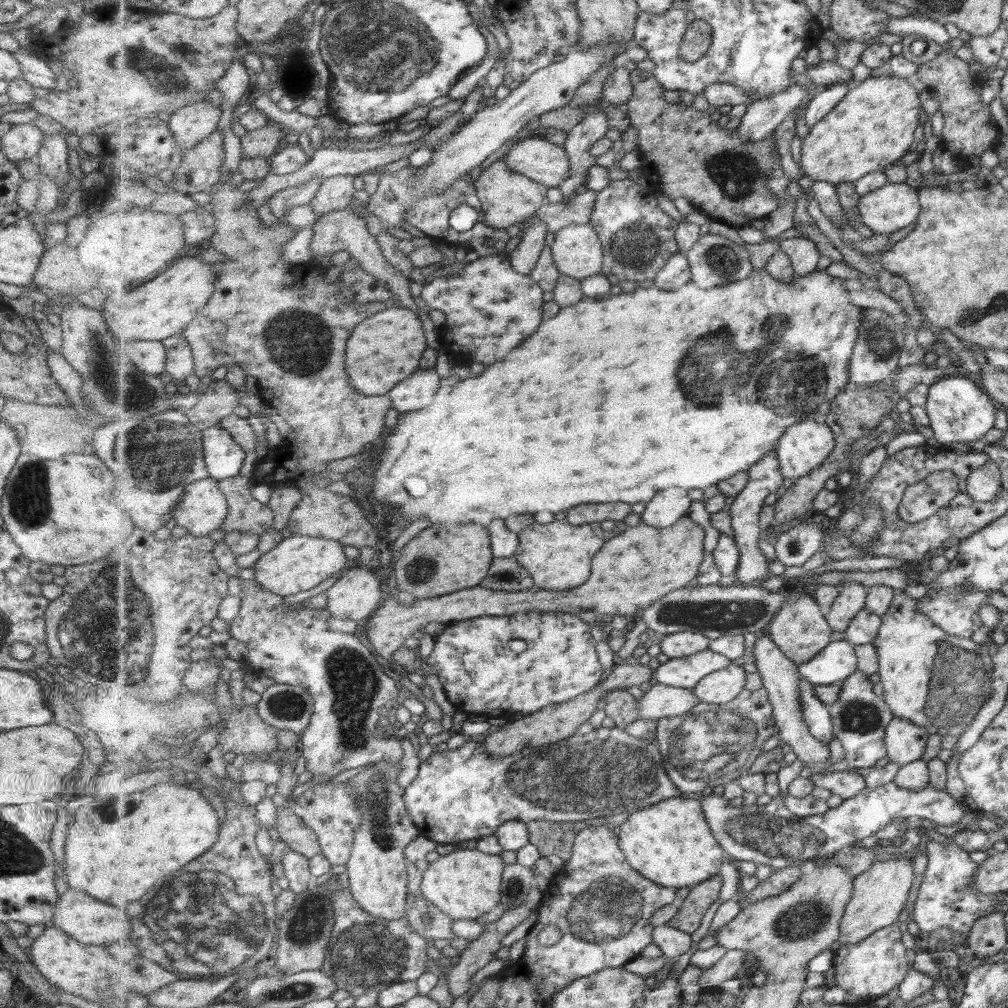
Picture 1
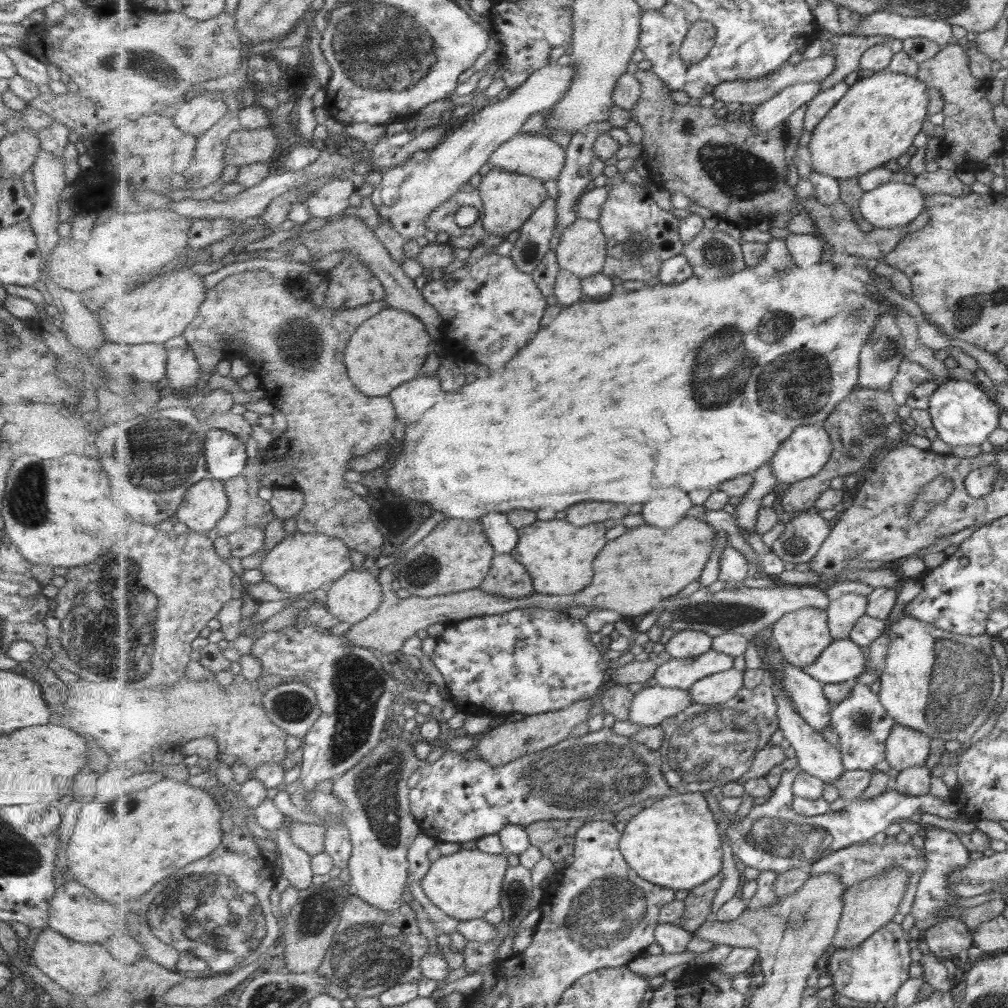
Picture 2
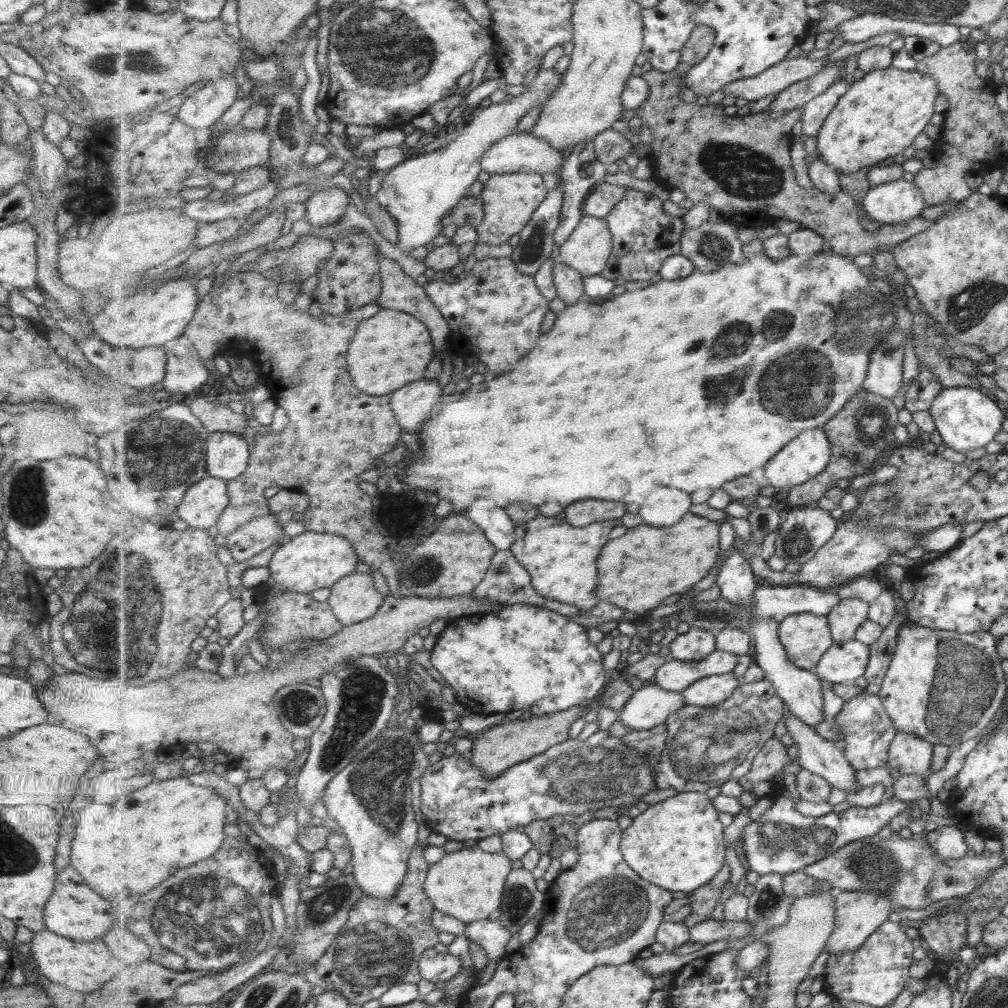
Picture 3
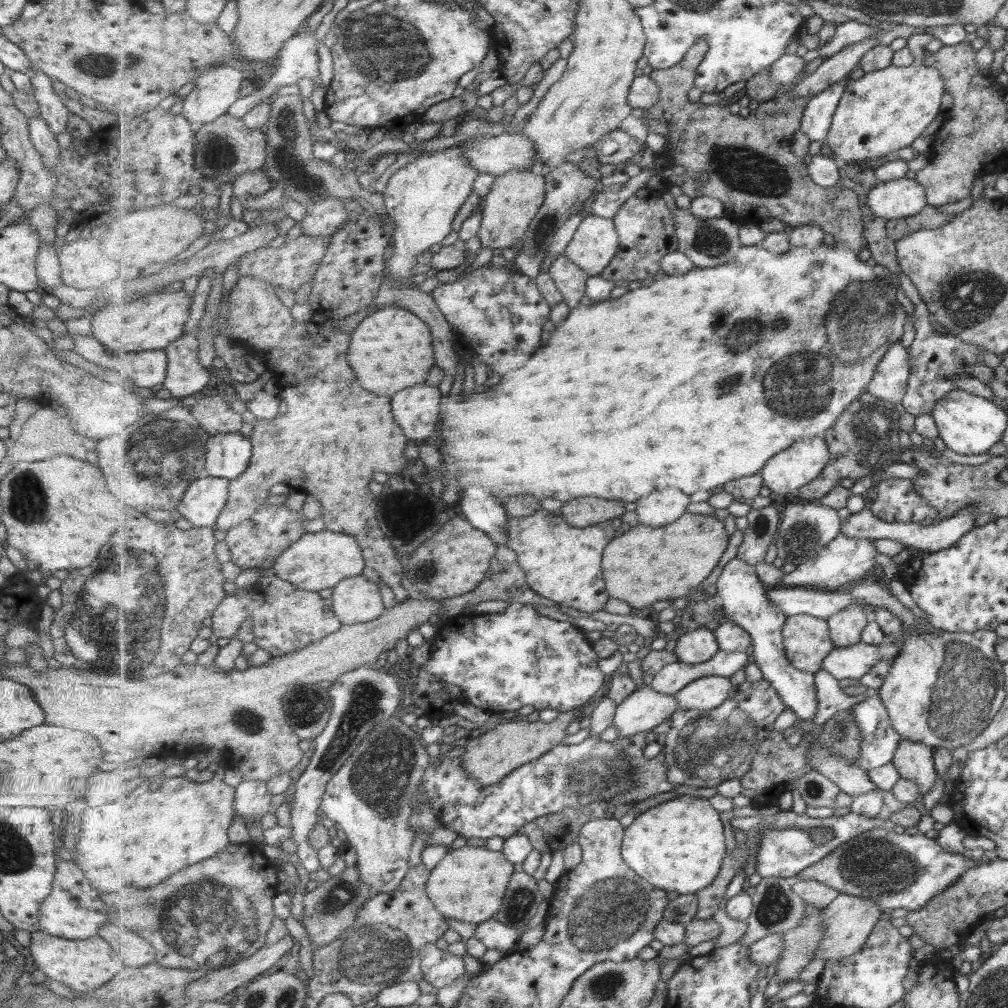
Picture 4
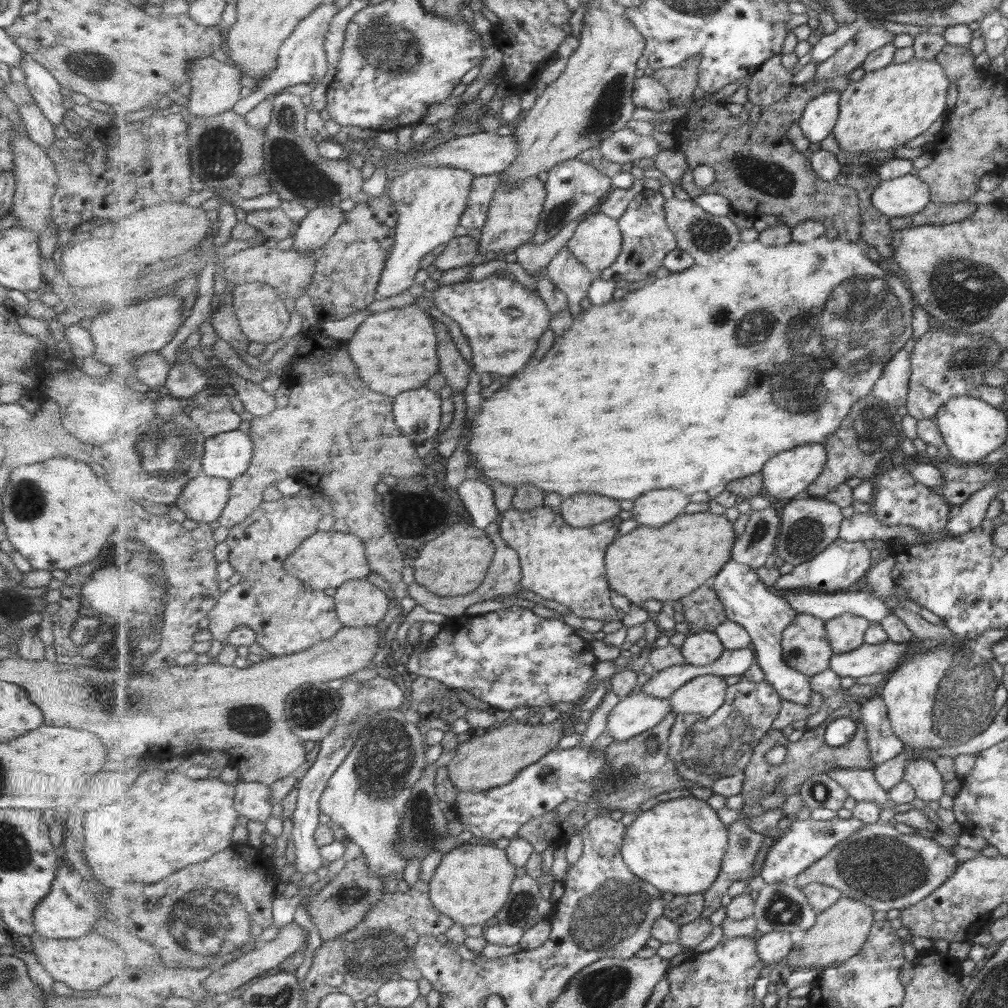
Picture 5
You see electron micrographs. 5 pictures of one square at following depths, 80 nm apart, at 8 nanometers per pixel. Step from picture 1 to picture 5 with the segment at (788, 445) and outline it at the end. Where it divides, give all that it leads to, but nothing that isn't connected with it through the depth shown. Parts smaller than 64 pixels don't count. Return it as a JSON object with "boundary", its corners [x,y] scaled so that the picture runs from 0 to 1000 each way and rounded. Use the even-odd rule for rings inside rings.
{"boundary":[[[801,439],[770,450],[757,463],[758,483],[768,496],[801,487],[819,464],[818,439]]]}

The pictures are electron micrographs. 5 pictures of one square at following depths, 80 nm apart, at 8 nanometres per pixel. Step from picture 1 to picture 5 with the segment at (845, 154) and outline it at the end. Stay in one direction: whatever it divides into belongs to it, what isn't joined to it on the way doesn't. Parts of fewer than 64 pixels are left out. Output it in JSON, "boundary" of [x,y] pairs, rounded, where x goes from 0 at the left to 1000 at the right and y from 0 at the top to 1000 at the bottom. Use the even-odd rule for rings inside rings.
{"boundary":[[[905,57],[896,63],[884,63],[869,70],[858,71],[850,81],[844,81],[833,96],[833,116],[827,127],[827,137],[831,145],[844,153],[869,151],[872,155],[883,153],[885,147],[891,147],[908,141],[908,135],[924,129],[932,117],[938,117],[939,107],[939,89],[943,89],[943,78],[939,77],[935,65],[927,60],[916,60]]]}

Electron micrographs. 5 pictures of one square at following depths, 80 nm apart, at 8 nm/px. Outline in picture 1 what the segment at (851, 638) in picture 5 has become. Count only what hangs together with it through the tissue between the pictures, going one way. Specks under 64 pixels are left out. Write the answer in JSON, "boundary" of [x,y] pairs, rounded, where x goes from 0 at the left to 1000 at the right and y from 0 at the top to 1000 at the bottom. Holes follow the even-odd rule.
{"boundary":[[[848,574],[836,576],[831,581],[833,582],[832,591],[819,612],[827,627],[838,628],[843,617],[859,601],[861,583]]]}

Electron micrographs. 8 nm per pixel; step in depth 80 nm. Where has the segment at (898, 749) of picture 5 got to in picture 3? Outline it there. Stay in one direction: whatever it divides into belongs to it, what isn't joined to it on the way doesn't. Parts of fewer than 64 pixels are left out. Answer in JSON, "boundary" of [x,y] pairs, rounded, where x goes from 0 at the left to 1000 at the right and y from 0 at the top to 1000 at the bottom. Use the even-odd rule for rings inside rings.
{"boundary":[[[854,686],[854,688],[848,692],[840,693],[838,700],[835,700],[826,717],[828,722],[831,722],[839,732],[837,744],[840,754],[849,764],[870,763],[881,758],[883,740],[892,724],[871,688],[860,688],[860,687]]]}

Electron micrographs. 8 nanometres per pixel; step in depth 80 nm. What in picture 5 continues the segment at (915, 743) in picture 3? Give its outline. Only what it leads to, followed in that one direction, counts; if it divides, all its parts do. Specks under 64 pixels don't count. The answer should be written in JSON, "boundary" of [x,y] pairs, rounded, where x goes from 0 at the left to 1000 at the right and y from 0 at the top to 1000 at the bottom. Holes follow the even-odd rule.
{"boundary":[[[918,752],[904,753],[898,762],[898,775],[906,782],[907,790],[918,796],[930,796],[936,789],[936,774],[930,762]]]}

